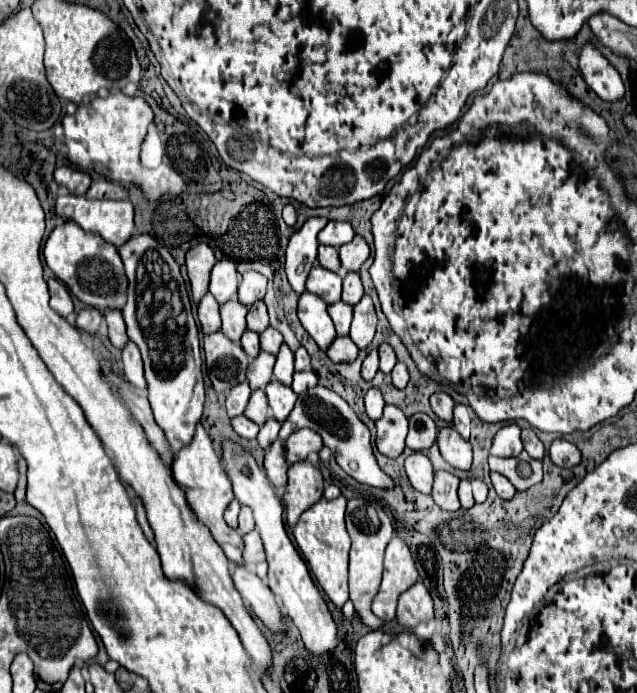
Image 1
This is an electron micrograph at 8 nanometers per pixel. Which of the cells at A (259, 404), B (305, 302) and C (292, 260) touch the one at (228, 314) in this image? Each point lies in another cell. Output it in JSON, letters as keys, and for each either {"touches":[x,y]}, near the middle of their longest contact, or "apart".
{"A":"apart","B":"apart","C":"apart"}

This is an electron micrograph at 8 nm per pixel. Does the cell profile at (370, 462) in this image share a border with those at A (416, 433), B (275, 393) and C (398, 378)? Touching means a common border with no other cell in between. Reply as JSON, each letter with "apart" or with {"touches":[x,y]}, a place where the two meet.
{"A":"apart","B":{"touches":[291,410]},"C":"apart"}

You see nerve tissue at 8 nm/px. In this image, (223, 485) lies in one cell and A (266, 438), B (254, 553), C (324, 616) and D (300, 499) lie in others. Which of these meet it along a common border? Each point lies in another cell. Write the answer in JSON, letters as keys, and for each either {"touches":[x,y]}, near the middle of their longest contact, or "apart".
{"A":"apart","B":{"touches":[242,549]},"C":{"touches":[227,477]},"D":"apart"}

